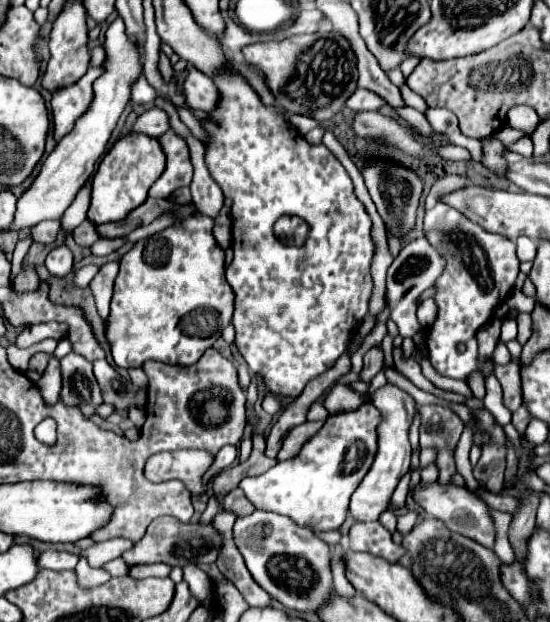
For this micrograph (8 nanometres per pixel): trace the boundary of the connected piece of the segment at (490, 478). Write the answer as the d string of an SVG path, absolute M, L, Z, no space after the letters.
M483 410L475 414L479 418L479 426L493 436L493 442L489 446L483 446L483 454L477 466L473 468L473 476L489 492L501 494L503 472L505 472L505 434L503 434L503 428L491 416L491 412Z

